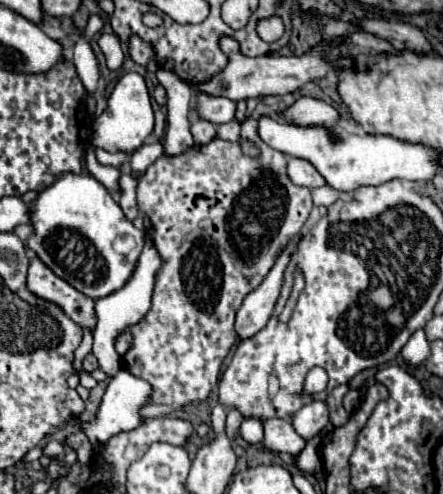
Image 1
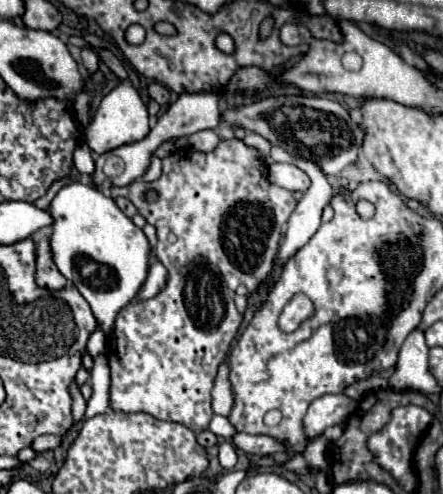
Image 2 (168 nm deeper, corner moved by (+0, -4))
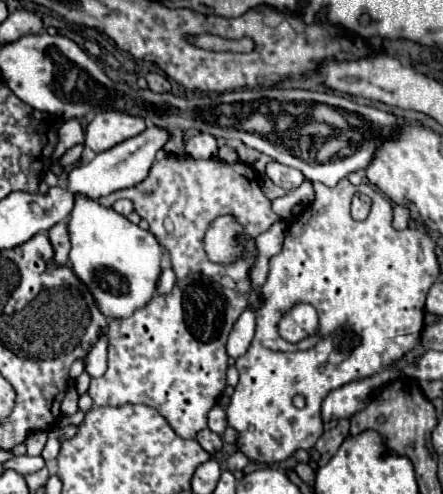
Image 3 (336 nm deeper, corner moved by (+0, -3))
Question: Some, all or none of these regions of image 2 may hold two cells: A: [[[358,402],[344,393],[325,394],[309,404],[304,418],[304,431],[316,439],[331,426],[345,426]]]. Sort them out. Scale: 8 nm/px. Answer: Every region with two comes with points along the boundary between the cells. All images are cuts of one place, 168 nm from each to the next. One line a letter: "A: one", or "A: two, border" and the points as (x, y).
A: one

